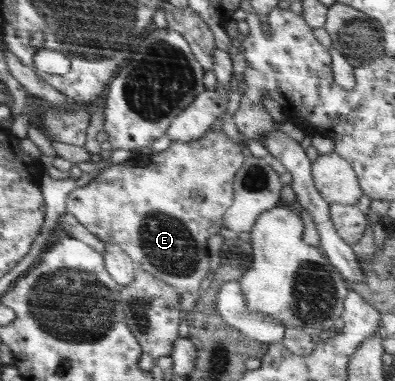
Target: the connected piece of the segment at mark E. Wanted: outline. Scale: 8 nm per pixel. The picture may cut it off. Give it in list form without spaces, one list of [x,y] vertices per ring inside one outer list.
[[[210,130],[190,143],[172,141],[166,150],[154,152],[154,158],[146,166],[134,166],[136,162],[129,159],[104,168],[88,184],[68,194],[66,211],[100,240],[122,248],[137,267],[174,286],[180,294],[198,294],[198,288],[202,288],[200,282],[208,272],[206,242],[222,226],[222,216],[226,216],[232,204],[232,178],[244,160],[242,144],[228,138],[223,130]]]

